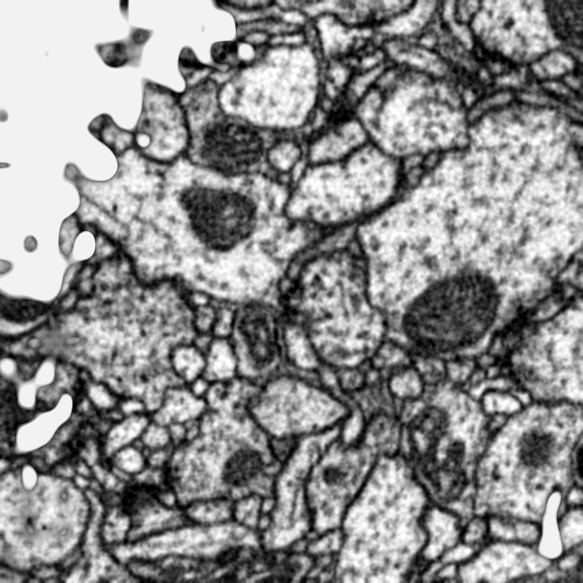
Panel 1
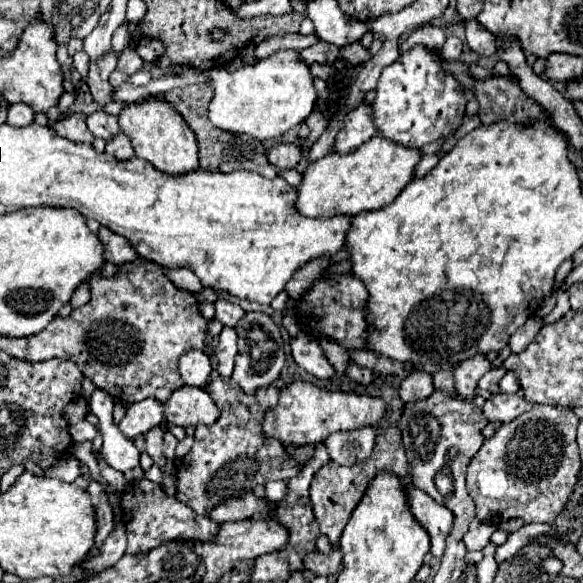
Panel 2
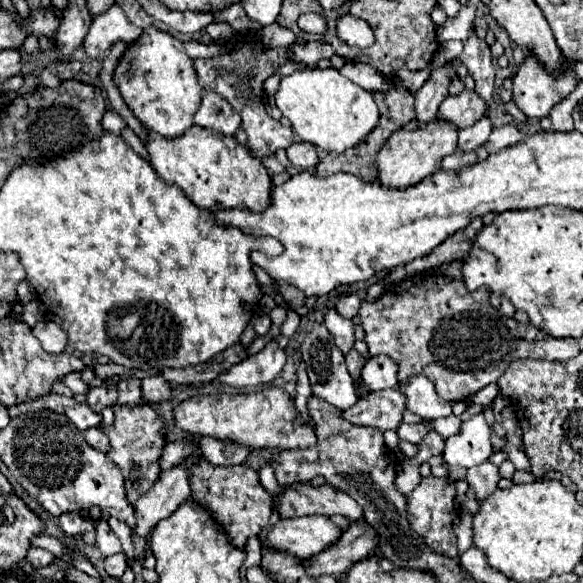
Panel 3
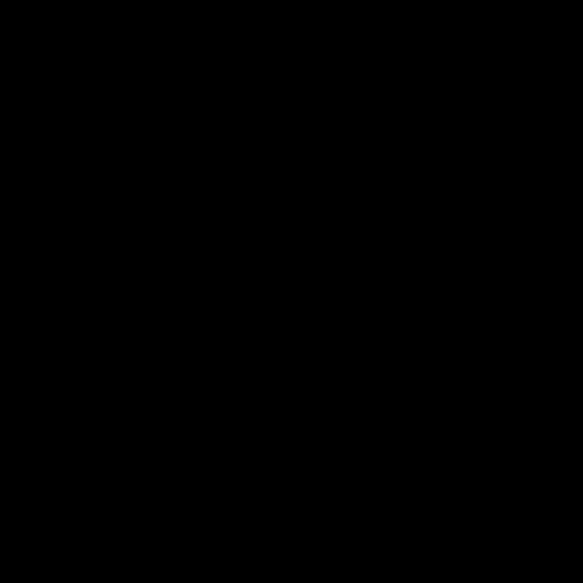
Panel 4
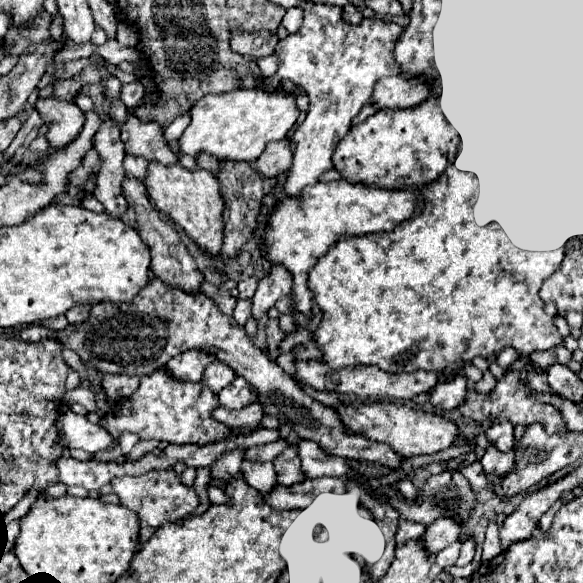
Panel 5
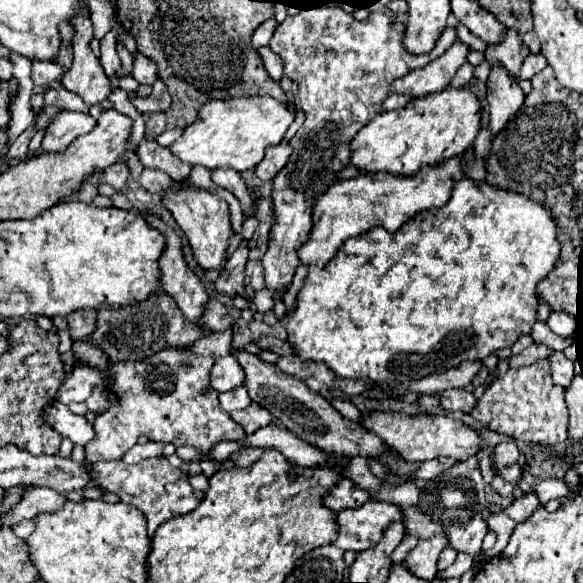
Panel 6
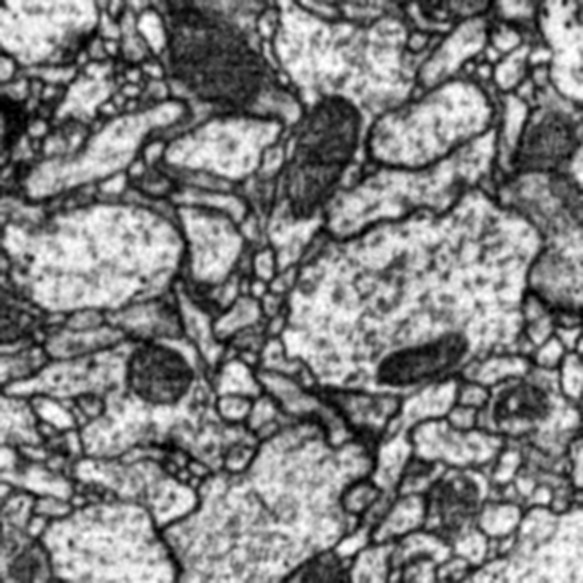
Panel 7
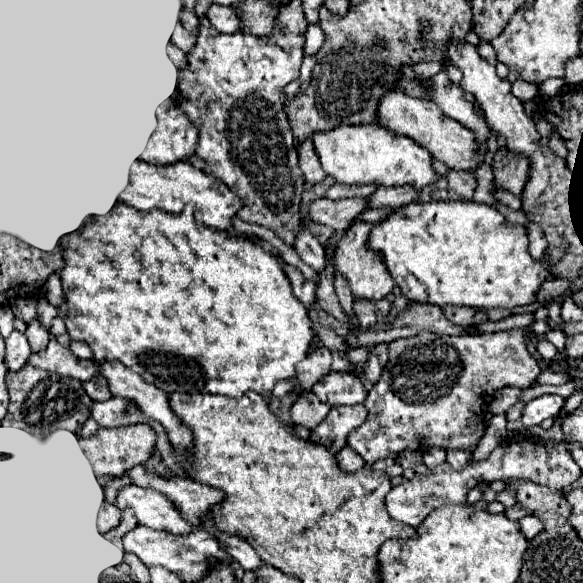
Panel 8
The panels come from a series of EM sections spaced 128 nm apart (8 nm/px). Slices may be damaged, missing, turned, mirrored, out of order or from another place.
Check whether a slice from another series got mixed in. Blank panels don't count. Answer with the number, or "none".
none

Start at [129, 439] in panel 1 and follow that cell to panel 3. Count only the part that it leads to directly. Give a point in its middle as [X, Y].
[420, 398]

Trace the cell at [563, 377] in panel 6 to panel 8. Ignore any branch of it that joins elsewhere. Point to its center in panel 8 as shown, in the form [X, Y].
[38, 336]

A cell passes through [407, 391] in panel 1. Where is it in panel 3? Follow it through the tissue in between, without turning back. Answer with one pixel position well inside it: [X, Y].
[154, 389]

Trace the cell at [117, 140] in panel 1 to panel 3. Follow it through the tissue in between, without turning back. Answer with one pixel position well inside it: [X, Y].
[453, 164]

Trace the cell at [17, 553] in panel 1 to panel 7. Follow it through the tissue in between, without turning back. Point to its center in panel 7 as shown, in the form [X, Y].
[113, 551]

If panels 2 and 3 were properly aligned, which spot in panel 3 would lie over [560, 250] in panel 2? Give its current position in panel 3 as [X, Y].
[22, 250]

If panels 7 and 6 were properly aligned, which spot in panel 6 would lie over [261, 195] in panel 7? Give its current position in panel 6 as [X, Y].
[261, 195]

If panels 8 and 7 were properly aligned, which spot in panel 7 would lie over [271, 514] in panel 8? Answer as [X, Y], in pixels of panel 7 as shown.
[311, 514]

